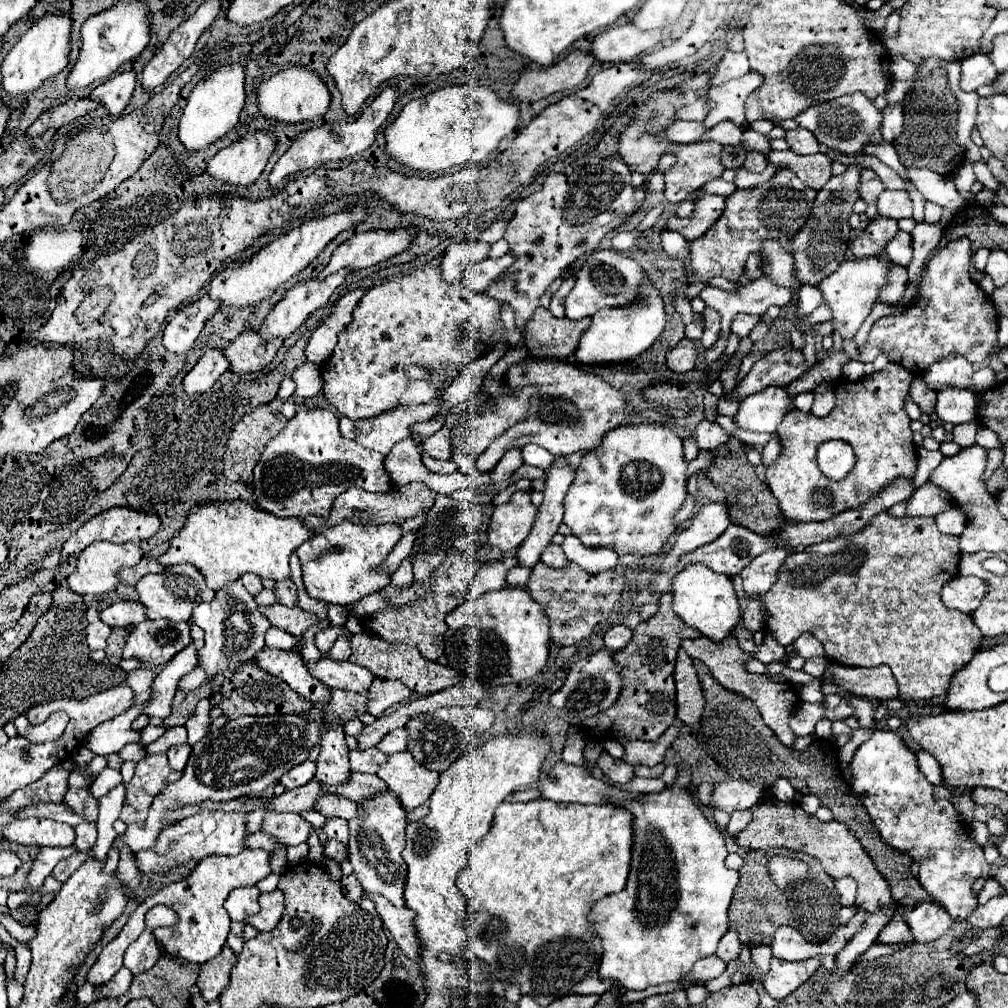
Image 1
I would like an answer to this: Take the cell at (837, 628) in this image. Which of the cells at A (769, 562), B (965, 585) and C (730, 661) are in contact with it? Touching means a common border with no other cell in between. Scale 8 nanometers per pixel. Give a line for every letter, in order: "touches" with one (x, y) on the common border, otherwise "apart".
A: touches (777, 577)
B: touches (946, 605)
C: apart

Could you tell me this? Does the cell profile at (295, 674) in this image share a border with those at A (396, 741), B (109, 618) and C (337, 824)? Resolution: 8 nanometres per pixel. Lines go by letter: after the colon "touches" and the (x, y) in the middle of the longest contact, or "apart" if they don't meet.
A: apart
B: apart
C: apart

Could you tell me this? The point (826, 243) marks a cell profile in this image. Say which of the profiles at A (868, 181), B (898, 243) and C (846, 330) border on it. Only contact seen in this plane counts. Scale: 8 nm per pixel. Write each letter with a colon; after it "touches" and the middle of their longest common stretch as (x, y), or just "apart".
A: touches (858, 184)
B: apart
C: touches (832, 272)

